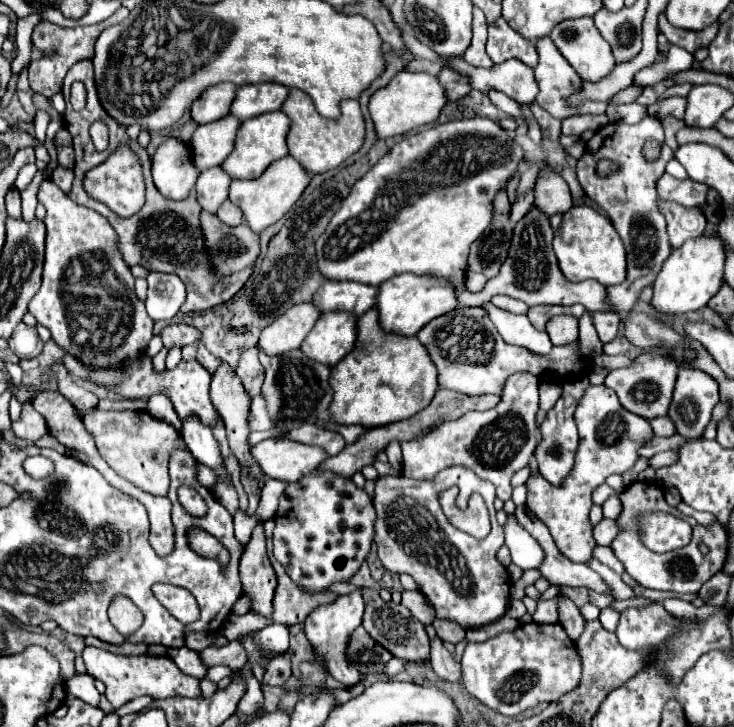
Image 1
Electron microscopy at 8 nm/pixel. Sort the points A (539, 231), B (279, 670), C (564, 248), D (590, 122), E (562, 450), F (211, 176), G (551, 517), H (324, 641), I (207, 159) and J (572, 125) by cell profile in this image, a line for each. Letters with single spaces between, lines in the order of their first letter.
A
B
C
D J
E
F
G
H
I

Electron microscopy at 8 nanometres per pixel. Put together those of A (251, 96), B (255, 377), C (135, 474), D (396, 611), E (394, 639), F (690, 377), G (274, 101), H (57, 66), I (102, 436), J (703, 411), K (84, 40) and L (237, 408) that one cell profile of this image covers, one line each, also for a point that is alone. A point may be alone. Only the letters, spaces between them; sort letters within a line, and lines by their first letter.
A G
B
C I
D E
F J
H K
L

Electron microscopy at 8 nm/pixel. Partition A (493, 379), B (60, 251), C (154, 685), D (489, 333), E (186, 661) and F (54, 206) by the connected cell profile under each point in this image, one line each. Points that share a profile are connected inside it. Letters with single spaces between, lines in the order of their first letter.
A D
B F
C
E

